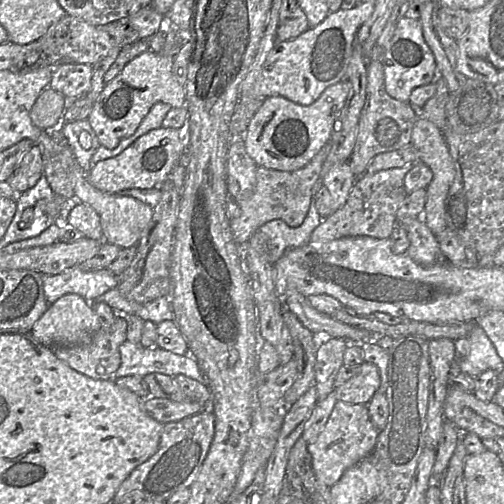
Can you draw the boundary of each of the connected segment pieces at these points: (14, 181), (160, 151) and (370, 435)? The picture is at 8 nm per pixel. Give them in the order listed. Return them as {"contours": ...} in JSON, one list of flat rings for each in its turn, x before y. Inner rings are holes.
{"contours":[[[33,144,22,157,7,182,18,193,23,193,36,185,43,175,45,159,38,144]],[[163,126,153,129,137,138,117,156,91,163,88,180,94,188,110,195,129,189,158,188,176,167,179,141,181,130]],[[337,400,322,432,307,444,317,479,329,487,337,483,347,469,373,453,379,432,371,421,366,405]]]}

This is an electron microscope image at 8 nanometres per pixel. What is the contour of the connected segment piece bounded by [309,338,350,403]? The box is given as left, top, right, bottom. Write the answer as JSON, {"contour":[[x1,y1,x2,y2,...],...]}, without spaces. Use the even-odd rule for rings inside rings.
{"contour":[[330,338,316,351,314,379,309,388,316,388,316,403,335,390,335,377,343,366,343,356,350,345,345,339]]}

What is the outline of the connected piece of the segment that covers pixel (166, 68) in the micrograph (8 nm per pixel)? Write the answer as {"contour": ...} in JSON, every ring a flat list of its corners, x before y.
{"contour":[[172,22,165,35,167,54,146,51,136,56,113,81,105,85,96,98,87,120,102,146,108,149,116,148,122,139,131,136,137,130,150,109,159,102,172,107,185,107,184,86,174,78,174,56,168,55,177,43,181,43,181,36,177,35]]}

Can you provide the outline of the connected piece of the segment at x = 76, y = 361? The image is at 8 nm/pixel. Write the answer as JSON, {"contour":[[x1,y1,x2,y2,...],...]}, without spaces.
{"contour":[[117,317,109,327,100,327,91,338,80,345,51,348,54,354,77,372,98,380,115,380,115,373,121,364,120,346,127,339,128,320]]}

